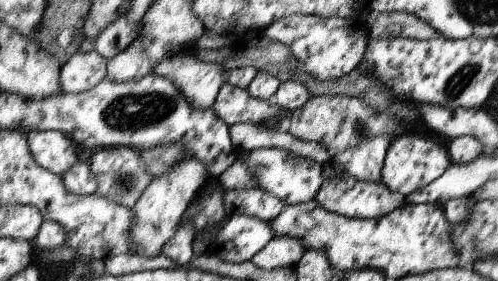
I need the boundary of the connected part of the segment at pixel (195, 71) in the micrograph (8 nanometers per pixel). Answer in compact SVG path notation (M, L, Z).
M189 55L183 57L172 56L163 59L161 63L155 65L153 74L168 78L177 89L183 91L185 97L195 105L195 109L209 109L209 107L212 107L227 77L223 65L207 61L198 61L195 57Z

